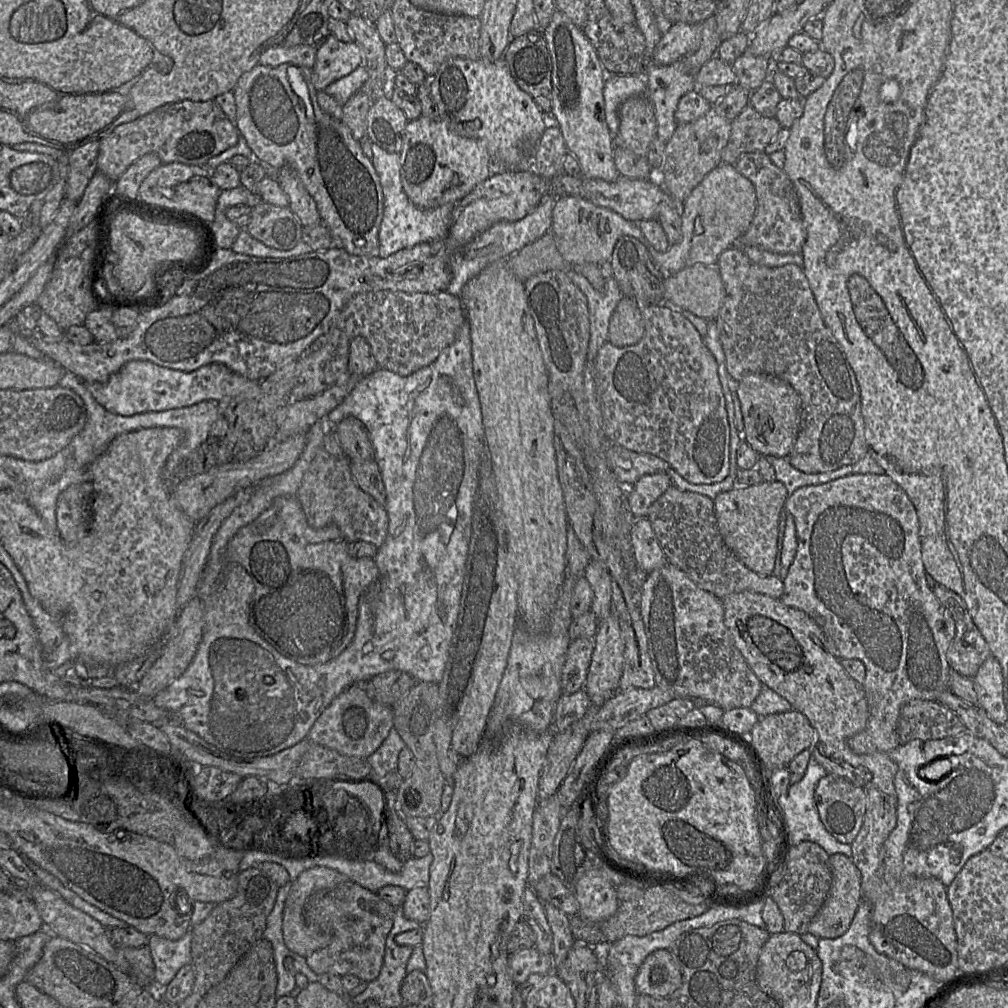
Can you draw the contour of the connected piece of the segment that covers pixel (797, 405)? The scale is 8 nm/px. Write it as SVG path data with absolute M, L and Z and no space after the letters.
M750 373L739 381L737 395L746 431L745 441L760 457L787 457L797 439L801 422L801 398L786 381L765 373Z

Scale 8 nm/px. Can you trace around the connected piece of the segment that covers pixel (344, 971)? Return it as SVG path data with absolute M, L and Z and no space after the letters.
M350 880L335 888L313 893L305 902L304 920L310 929L329 933L332 940L327 947L306 957L308 966L318 976L324 973L332 973L340 977L351 974L358 977L362 982L369 983L375 980L383 965L386 939L393 927L394 913L395 907L381 899L377 893L371 892Z

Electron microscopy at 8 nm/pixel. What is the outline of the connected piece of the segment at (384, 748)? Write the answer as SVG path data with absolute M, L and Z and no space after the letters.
M391 728L387 738L367 759L372 769L370 780L381 780L388 773L396 771L398 755L406 746L397 730Z

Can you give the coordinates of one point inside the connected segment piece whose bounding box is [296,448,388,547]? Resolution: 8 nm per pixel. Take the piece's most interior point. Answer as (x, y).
(328, 494)

